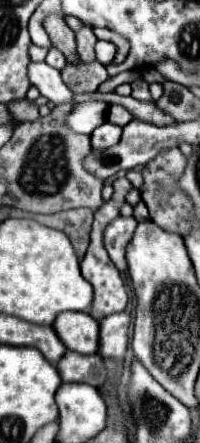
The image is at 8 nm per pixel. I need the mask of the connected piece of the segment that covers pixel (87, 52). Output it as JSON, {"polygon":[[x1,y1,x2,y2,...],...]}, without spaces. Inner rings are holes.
{"polygon":[[84,25,84,27,76,33,78,55,80,55,82,61,96,61,96,55,94,55,94,43,96,43,96,41,98,41,98,39,94,37,90,25]]}

